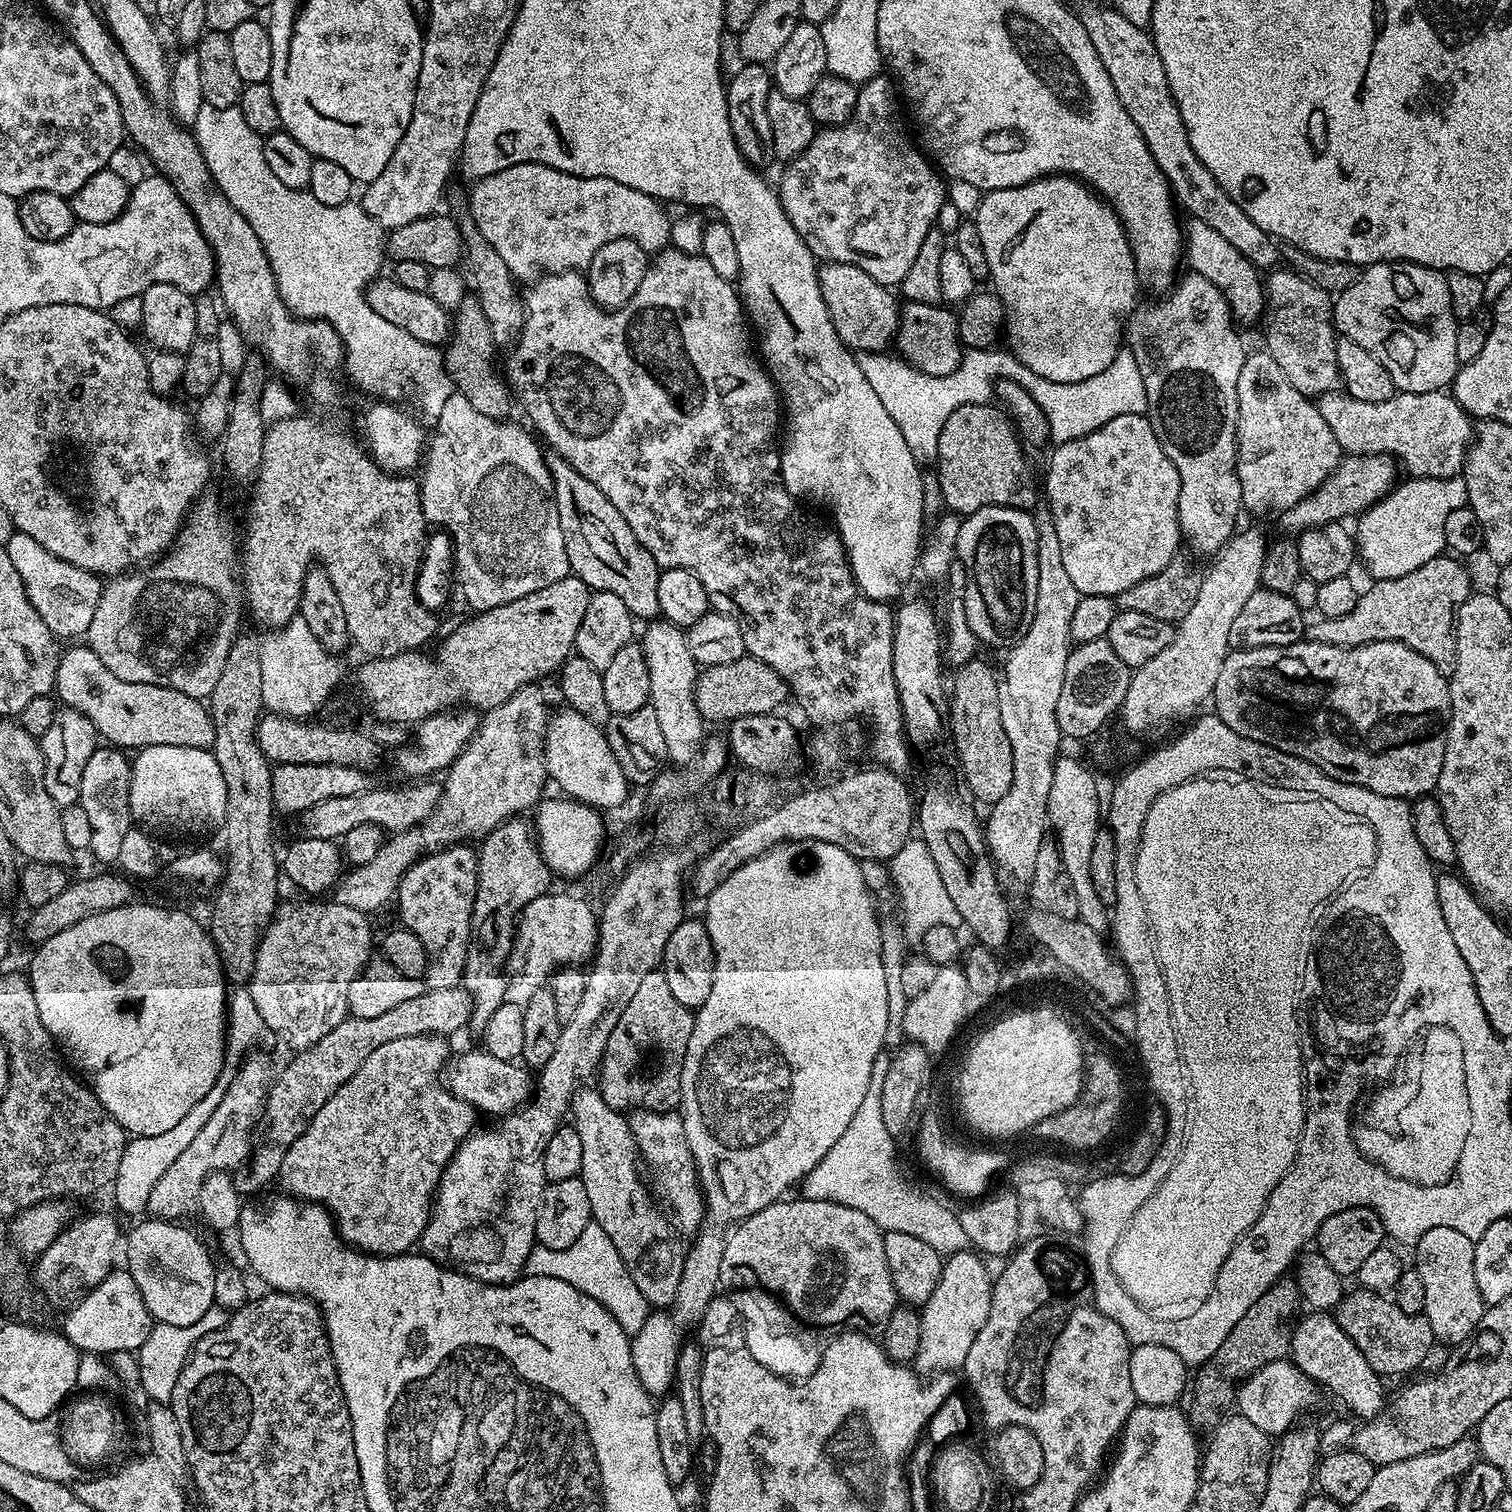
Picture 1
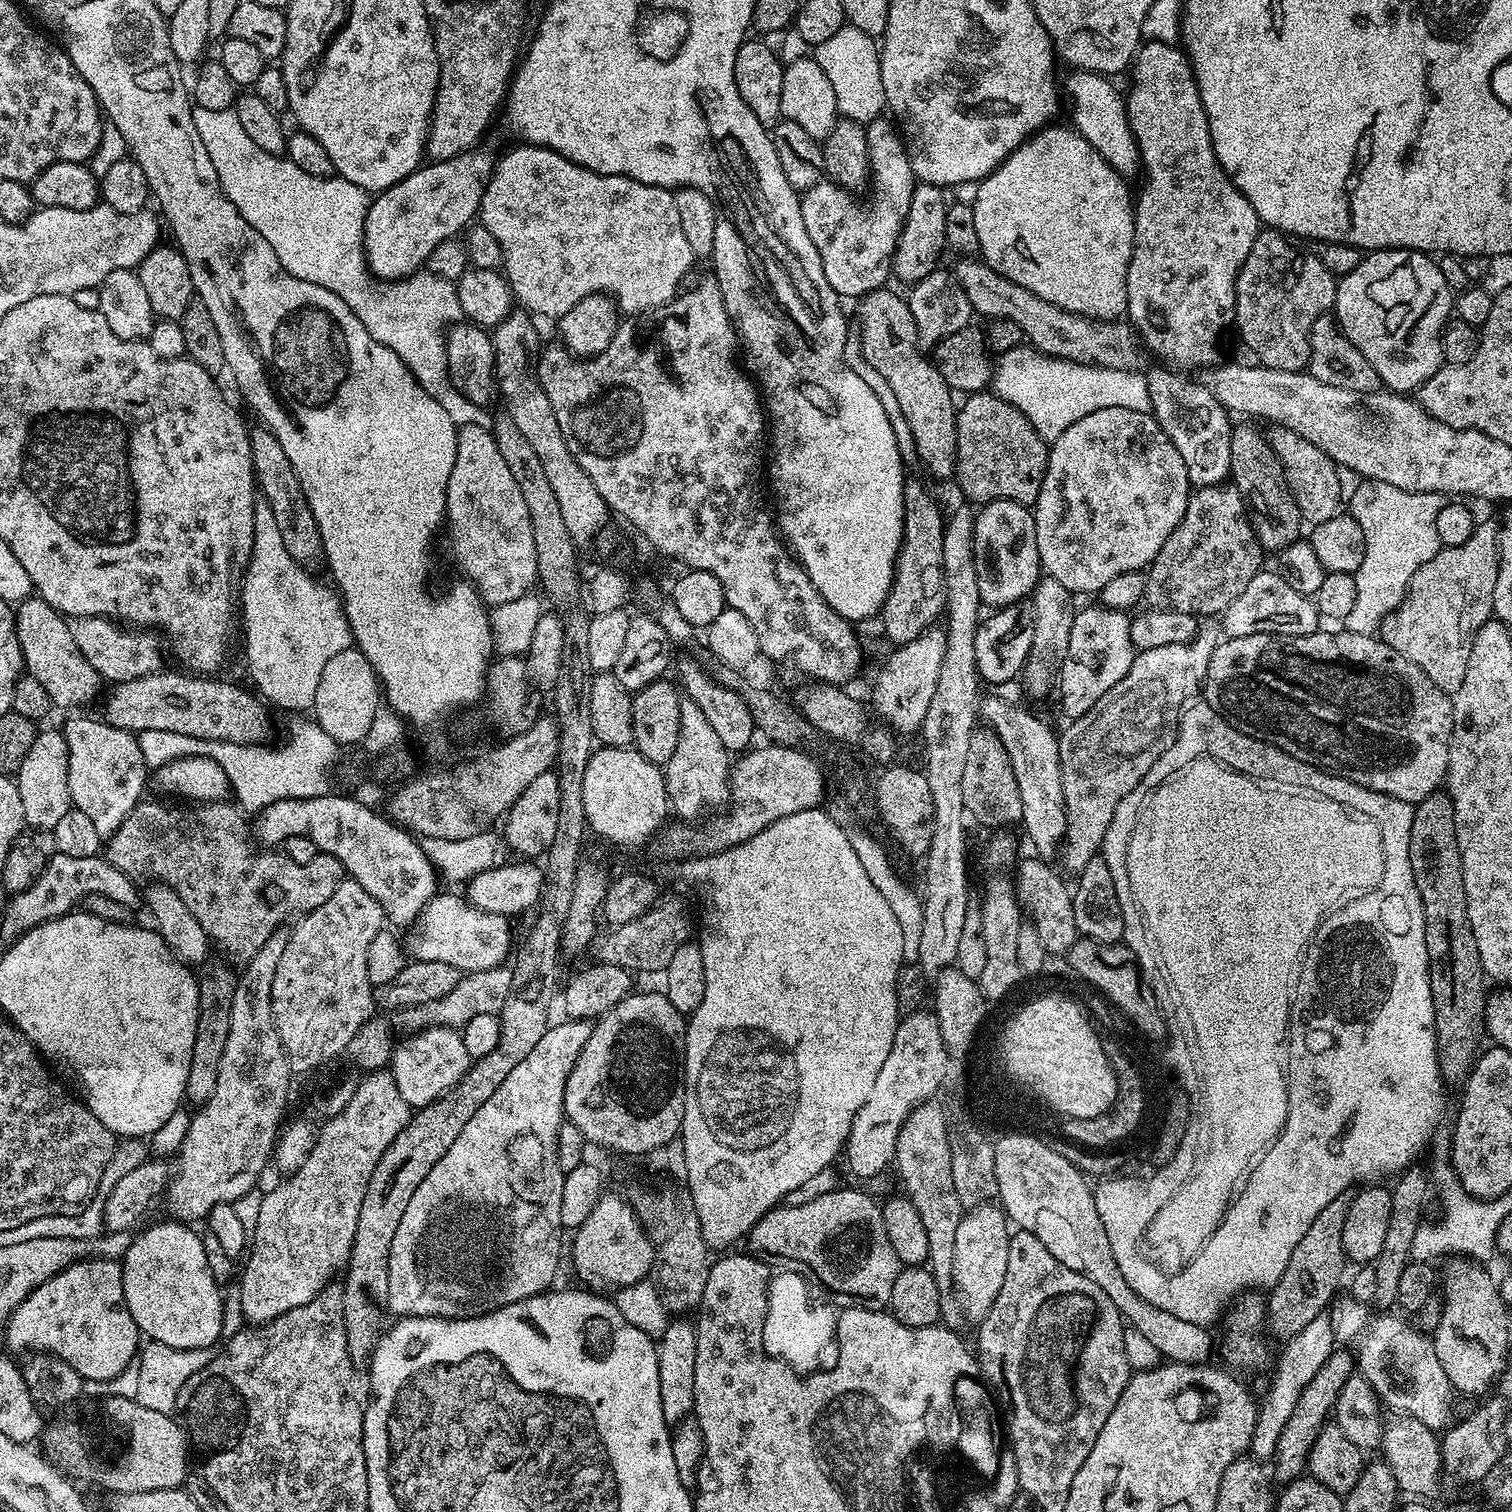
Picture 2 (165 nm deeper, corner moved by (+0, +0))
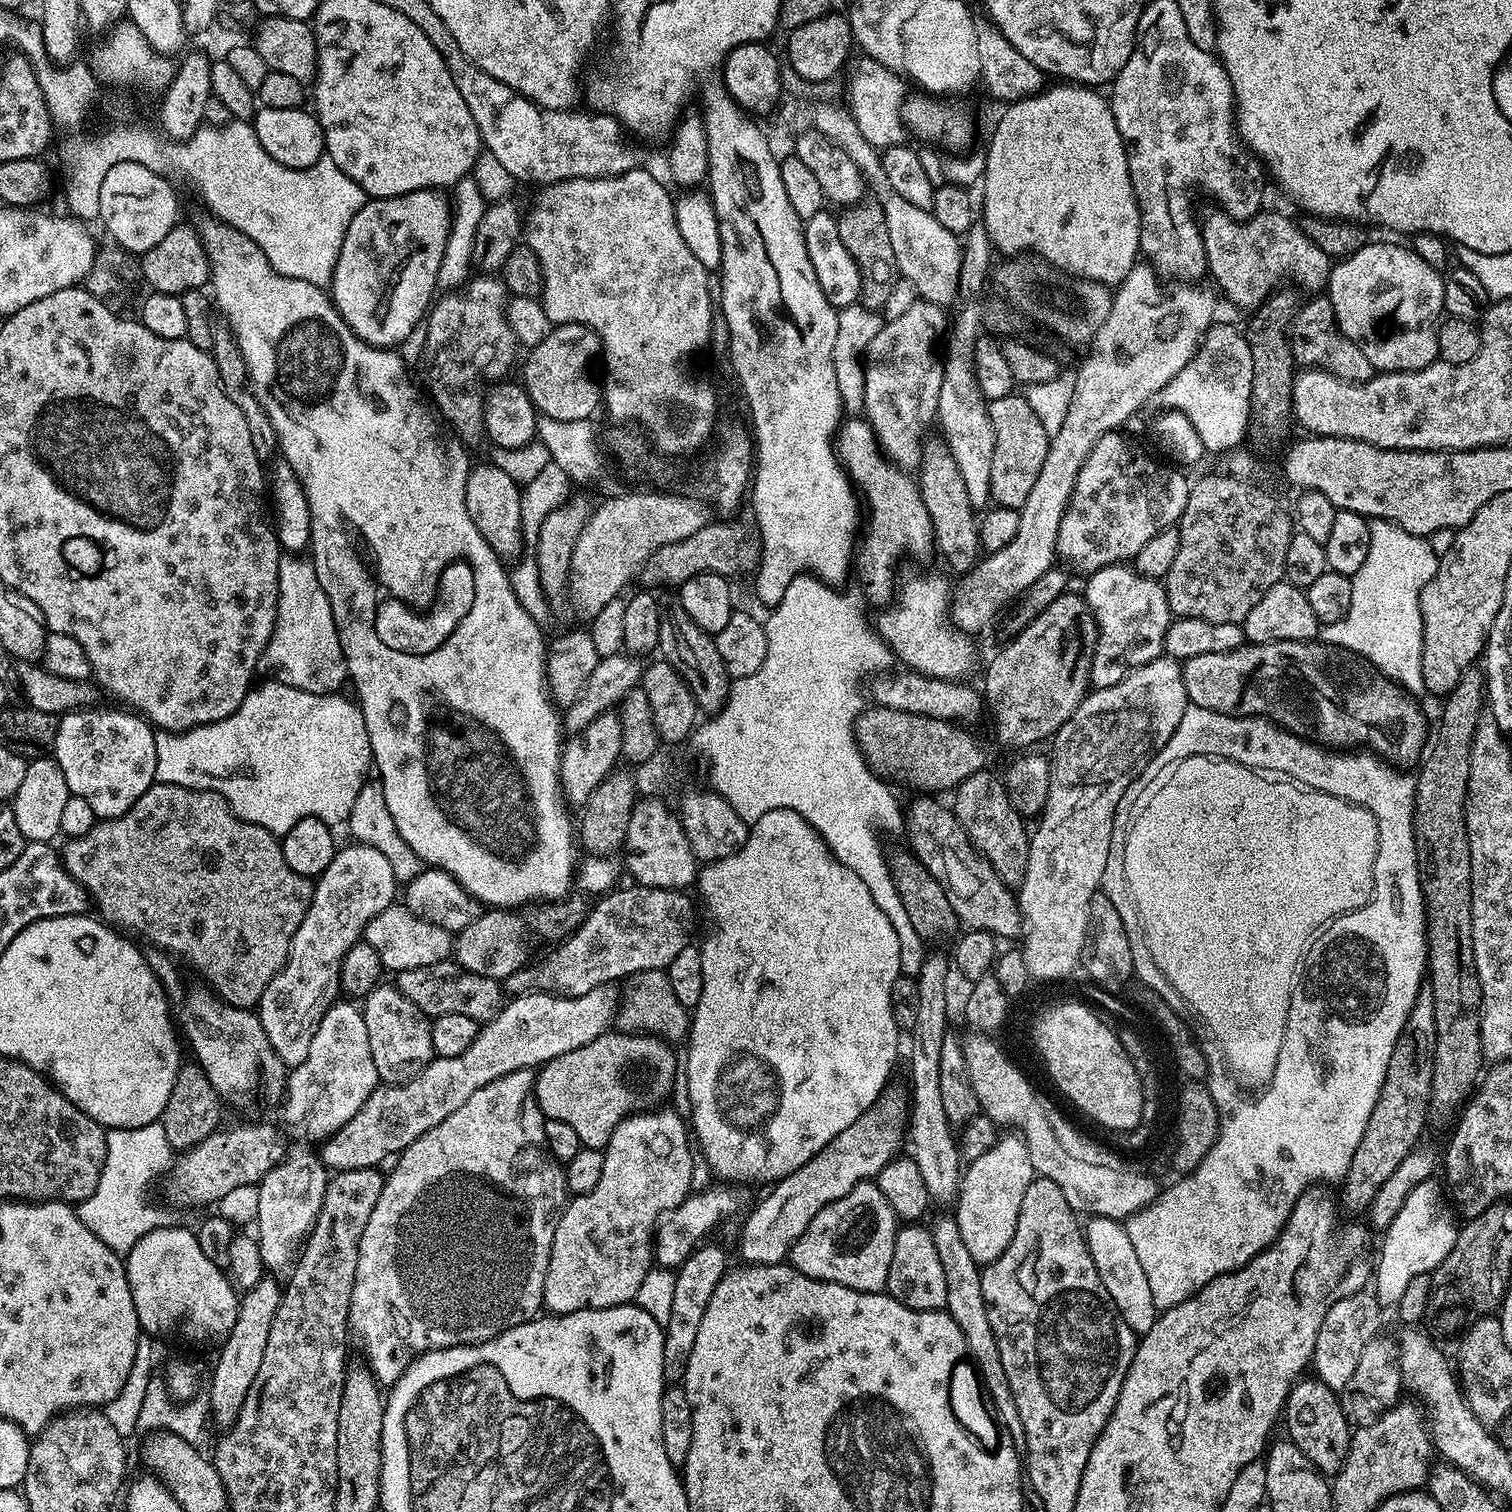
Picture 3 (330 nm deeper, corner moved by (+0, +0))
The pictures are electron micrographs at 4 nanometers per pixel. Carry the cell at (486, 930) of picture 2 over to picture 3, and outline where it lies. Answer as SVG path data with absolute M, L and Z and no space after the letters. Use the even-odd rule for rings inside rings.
M393 902L382 914L374 917L364 928L363 939L374 950L378 950L378 958L389 973L414 970L418 966L430 966L447 961L454 952L453 933L442 930L442 926L434 926L421 916L415 916L403 903Z

